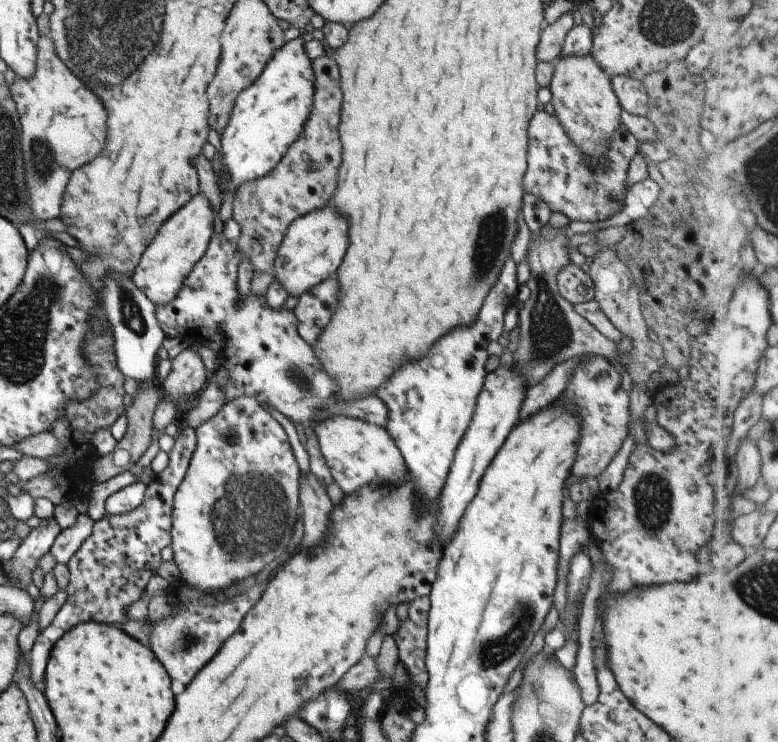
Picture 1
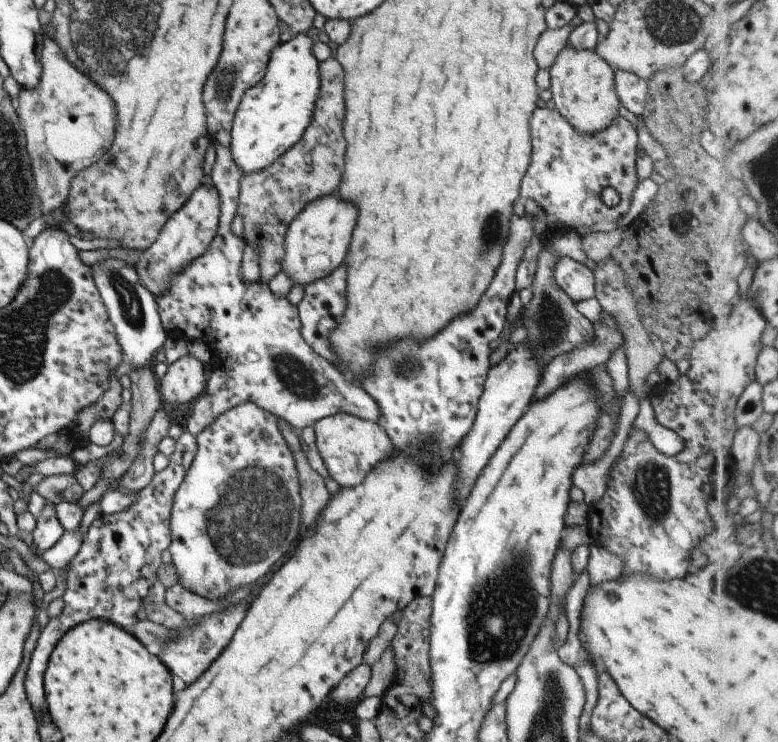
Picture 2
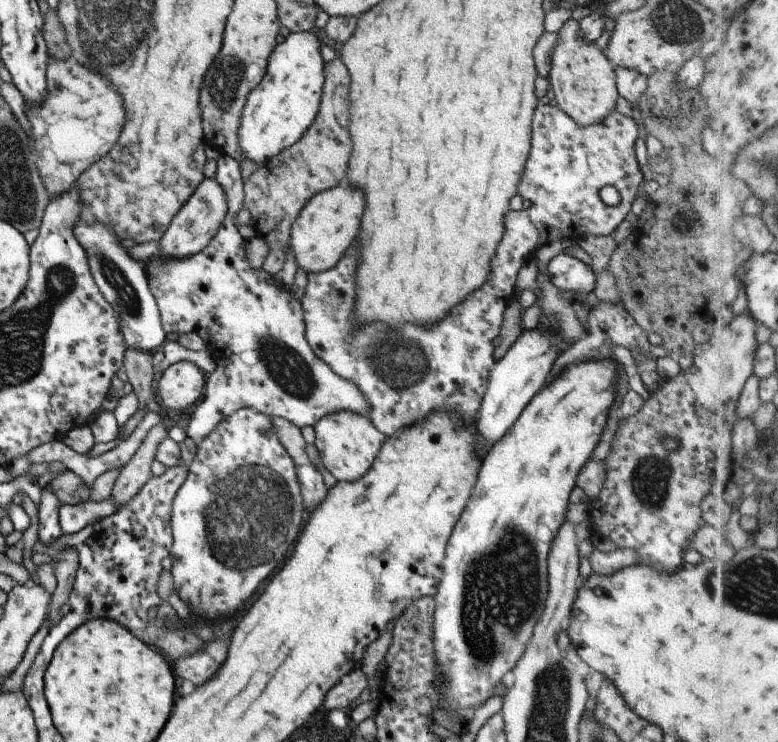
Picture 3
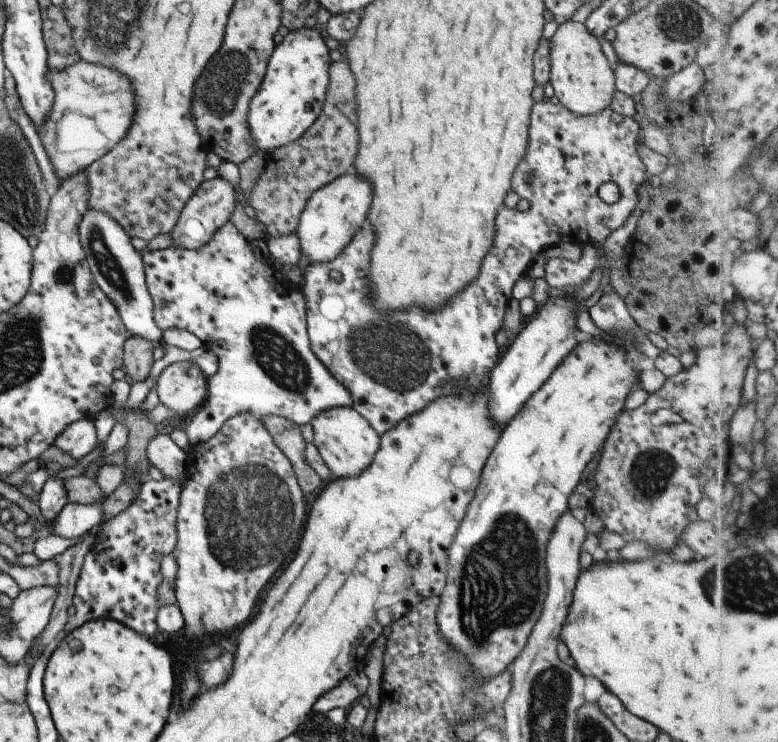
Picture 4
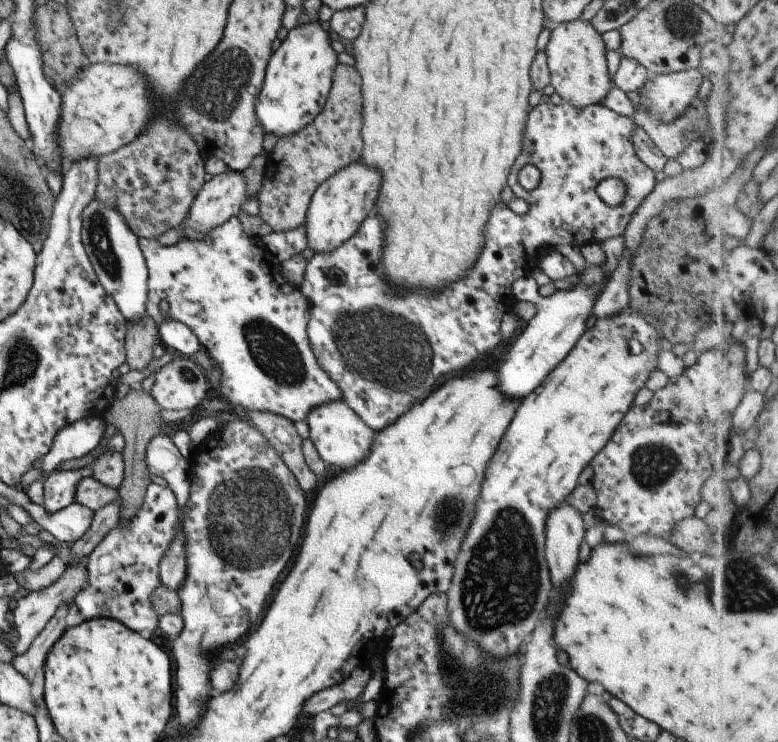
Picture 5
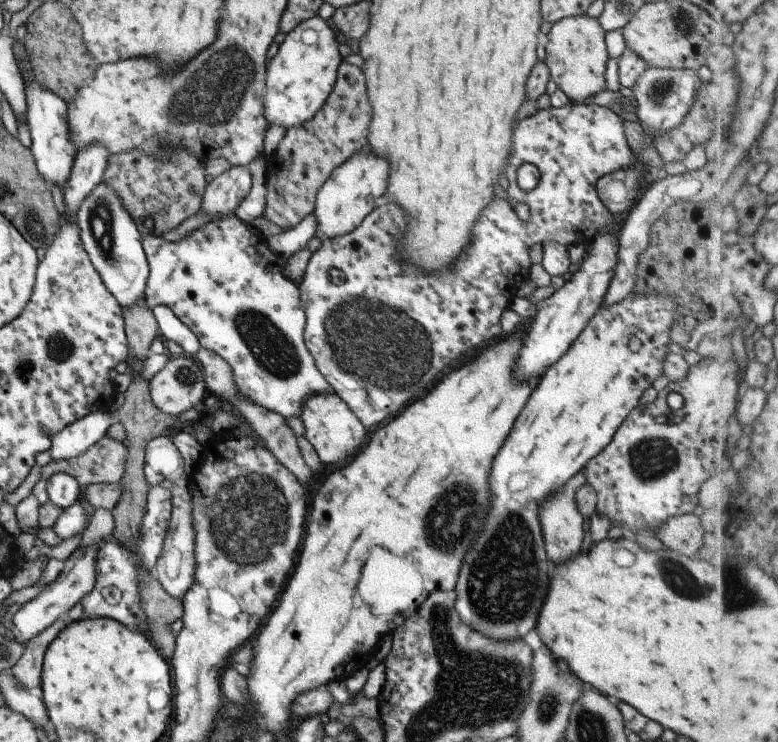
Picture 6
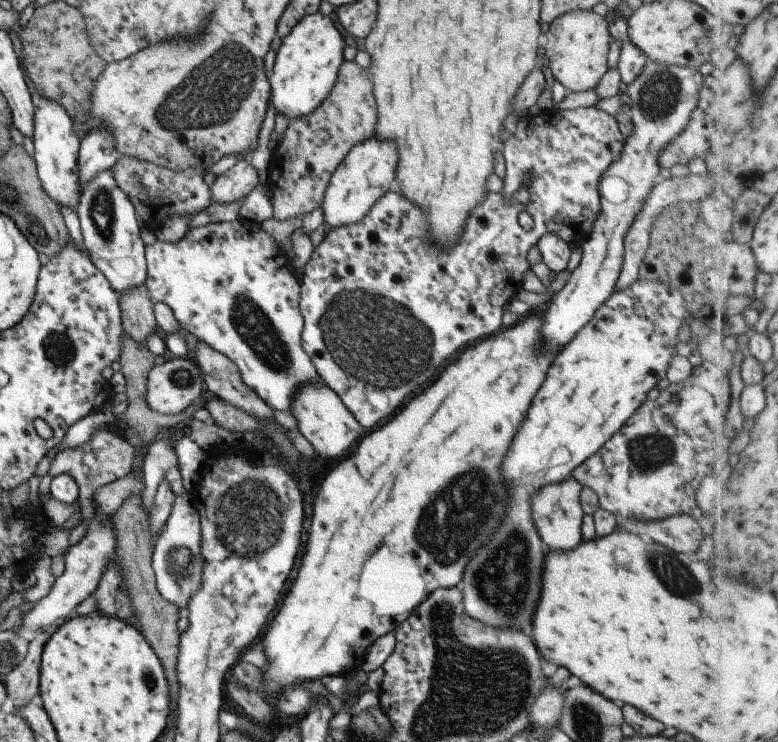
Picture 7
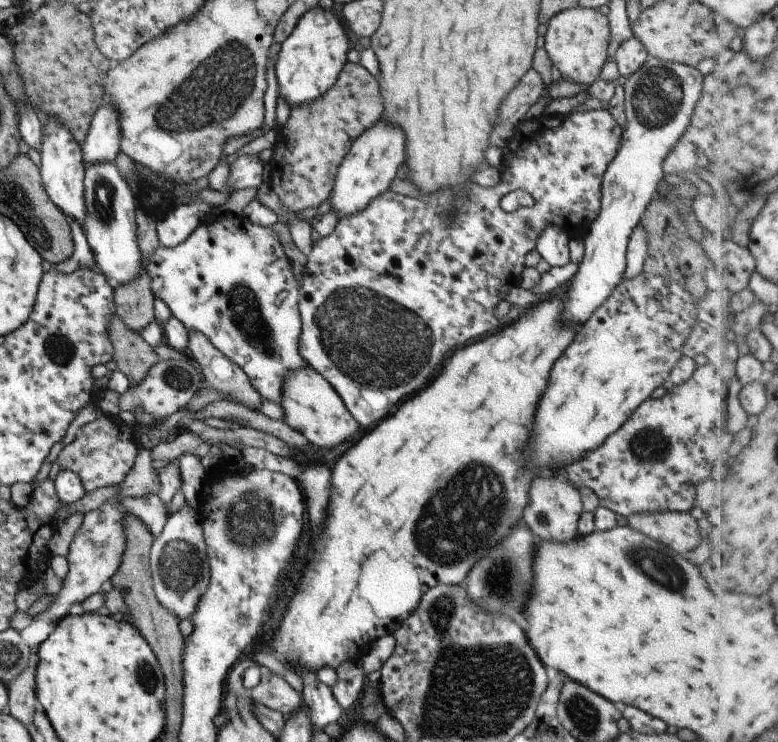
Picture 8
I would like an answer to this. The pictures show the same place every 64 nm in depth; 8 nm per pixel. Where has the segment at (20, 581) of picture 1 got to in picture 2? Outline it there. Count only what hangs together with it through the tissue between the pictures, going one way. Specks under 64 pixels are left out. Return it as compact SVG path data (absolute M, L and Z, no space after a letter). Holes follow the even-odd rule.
M45 501L45 506L39 514L37 524L30 532L33 547L32 549L28 548L28 552L37 556L45 553L57 540L61 539L63 530L57 522L54 506L51 502Z

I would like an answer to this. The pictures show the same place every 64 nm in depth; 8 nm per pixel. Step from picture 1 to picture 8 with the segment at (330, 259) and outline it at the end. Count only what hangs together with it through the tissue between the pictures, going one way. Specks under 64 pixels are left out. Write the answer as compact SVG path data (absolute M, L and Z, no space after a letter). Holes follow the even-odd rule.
M381 117L352 140L349 150L339 163L330 192L330 210L337 212L338 220L342 216L355 214L375 195L387 190L389 183L396 177L399 164L405 160L403 152L405 152L403 132Z

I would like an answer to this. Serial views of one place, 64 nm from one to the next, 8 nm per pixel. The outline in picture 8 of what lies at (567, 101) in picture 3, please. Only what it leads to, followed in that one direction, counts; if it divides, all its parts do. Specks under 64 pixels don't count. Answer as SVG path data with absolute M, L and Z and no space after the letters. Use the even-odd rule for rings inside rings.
M576 6L555 13L546 22L544 49L552 66L557 68L560 77L589 86L606 61L609 25L607 17L597 11Z

